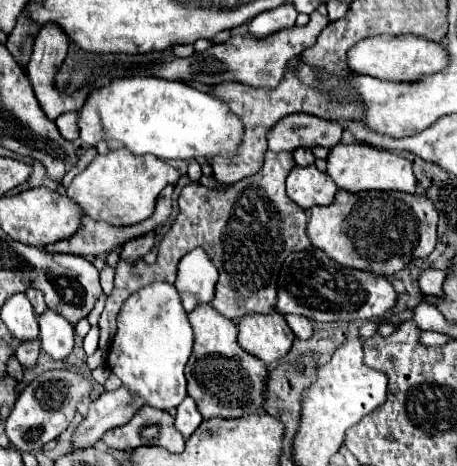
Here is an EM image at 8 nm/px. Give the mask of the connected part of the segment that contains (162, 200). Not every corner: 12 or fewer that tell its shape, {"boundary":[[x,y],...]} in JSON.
{"boundary":[[172,189],[160,193],[154,215],[114,227],[84,217],[80,233],[44,247],[48,253],[96,257],[168,221]]}

